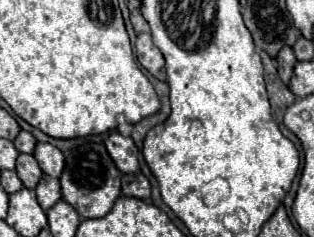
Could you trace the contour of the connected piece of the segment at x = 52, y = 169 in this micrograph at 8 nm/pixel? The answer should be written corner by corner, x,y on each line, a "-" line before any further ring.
38,143
34,153
32,153
40,165
40,169
50,175
50,177
60,177
62,167
64,167
64,155
60,153
60,149
56,149
50,143

